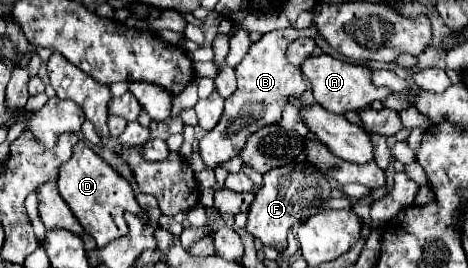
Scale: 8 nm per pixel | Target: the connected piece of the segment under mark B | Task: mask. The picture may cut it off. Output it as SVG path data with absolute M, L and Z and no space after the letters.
M275 30L263 34L261 40L251 44L249 52L235 68L237 92L225 100L225 112L219 124L199 140L199 156L207 168L217 168L235 158L251 134L267 124L275 124L281 118L281 106L305 92L301 70L289 64L285 56L285 48L291 40L295 40L295 30Z

